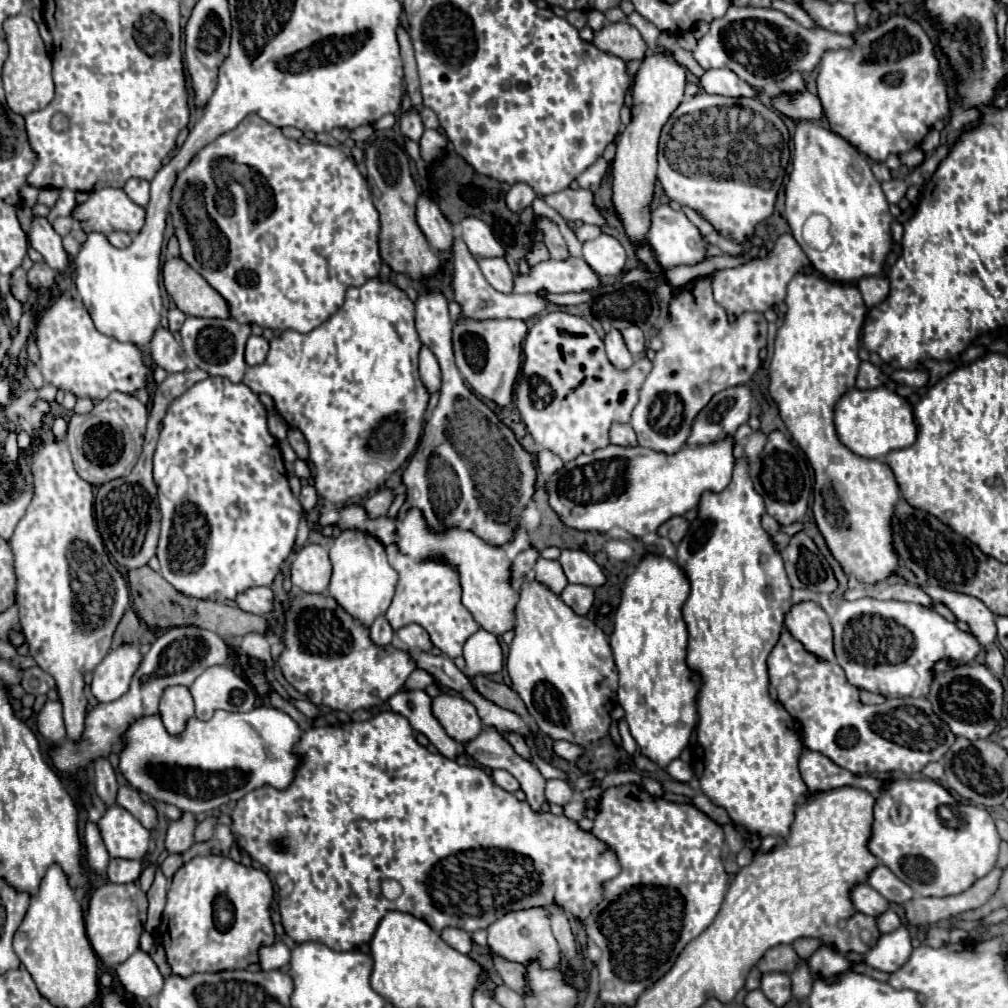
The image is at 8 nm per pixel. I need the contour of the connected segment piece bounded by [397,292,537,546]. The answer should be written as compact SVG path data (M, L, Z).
M441 292L419 296L415 302L415 322L421 342L439 360L443 386L439 404L425 422L417 452L413 452L403 470L407 498L397 520L401 520L409 508L419 508L431 532L461 528L475 532L487 544L505 546L519 530L519 512L531 502L535 492L537 470L533 454L521 446L513 430L509 430L489 406L473 396L457 372L451 346L453 324Z

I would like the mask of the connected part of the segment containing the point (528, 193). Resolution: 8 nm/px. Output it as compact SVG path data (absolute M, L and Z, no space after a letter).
M515 184L511 186L511 190L507 192L505 196L505 202L507 202L507 208L511 212L523 212L527 206L531 206L533 198L537 194L533 192L533 188L529 188L527 184Z

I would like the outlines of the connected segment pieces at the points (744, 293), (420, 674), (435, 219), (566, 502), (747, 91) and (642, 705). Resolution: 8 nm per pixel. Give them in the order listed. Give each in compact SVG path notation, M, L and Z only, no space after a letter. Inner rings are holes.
M781 234L773 246L773 250L769 252L769 256L763 258L753 258L745 264L739 264L737 268L723 268L723 270L715 270L711 274L713 278L713 298L717 300L717 304L721 304L727 310L729 320L735 320L739 314L743 312L767 312L773 306L781 304L785 300L785 292L787 292L787 284L789 280L801 272L805 266L809 264L805 252L801 250L801 246L793 240L791 234Z
M413 670L411 674L409 674L409 678L405 680L405 684L403 684L403 688L401 690L423 690L425 686L429 686L429 684L433 684L433 676L431 674L427 674L425 670Z
M427 194L417 200L417 224L427 236L431 248L439 252L449 252L453 248L453 226Z
M729 434L713 444L685 446L673 456L643 446L621 448L609 444L589 456L567 462L561 474L547 482L549 504L575 530L607 534L611 528L623 528L639 538L655 532L665 520L695 508L703 492L721 492L731 482L735 444Z
M727 68L719 70L705 70L705 74L699 78L699 86L707 94L721 94L721 96L749 96L753 98L755 90L741 80L735 72L729 72Z
M645 556L625 582L609 638L619 670L619 704L625 710L631 736L641 754L659 768L667 768L669 762L679 758L697 724L695 696L699 678L685 664L687 626L681 614L687 596L689 580L675 562Z

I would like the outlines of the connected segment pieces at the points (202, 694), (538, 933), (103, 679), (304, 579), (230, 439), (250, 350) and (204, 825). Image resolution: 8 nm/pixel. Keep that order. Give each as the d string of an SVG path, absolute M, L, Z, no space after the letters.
M229 666L207 668L189 690L199 720L209 720L219 708L227 712L249 712L257 704L255 688Z
M529 908L505 914L487 928L487 940L491 952L497 952L497 956L505 956L505 960L513 960L523 966L529 966L533 960L537 960L541 968L547 970L555 970L561 966L561 952L551 932L549 912L545 912L545 908Z
M133 644L111 650L93 670L91 694L97 702L113 702L129 690L129 682L139 668L141 654Z
M319 544L303 546L291 564L291 584L303 594L325 594L331 578L329 554Z
M209 376L201 382L197 382L195 386L191 386L183 396L179 396L169 406L167 416L161 422L161 436L159 436L155 458L153 458L153 478L155 478L157 490L159 490L159 508L161 508L161 536L159 536L159 544L157 544L157 558L161 564L159 572L169 584L173 584L173 588L177 588L177 592L199 598L199 600L225 602L225 600L235 600L235 596L245 592L247 588L271 586L281 564L285 562L285 558L291 554L291 550L295 546L297 526L301 520L301 504L291 494L291 488L287 482L287 472L285 472L283 458L281 458L281 450L277 444L279 442L267 430L265 406L261 404L259 396L253 394L243 382L233 384L231 380L225 380L223 376Z
M249 336L247 348L245 348L245 362L249 366L257 366L265 360L269 350L269 342L263 336Z
M207 816L203 822L199 822L199 826L195 830L195 842L203 842L203 840L213 838L215 826L217 826L217 818L215 816Z

